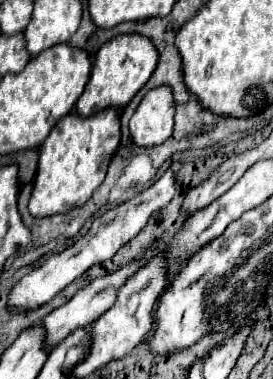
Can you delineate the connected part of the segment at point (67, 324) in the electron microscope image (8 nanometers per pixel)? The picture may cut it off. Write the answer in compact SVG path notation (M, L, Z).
M133 260L129 264L123 264L119 270L105 274L101 278L95 278L89 282L89 286L81 288L81 292L77 292L67 304L63 304L61 308L57 308L55 312L47 314L43 318L43 326L47 330L47 344L49 348L57 346L65 336L69 336L75 328L79 326L89 326L93 324L93 320L97 320L97 316L101 316L101 312L105 312L105 308L109 308L109 304L113 304L113 300L117 300L117 288L121 288L121 284L125 284L125 280L129 280L129 276L133 276L139 268L143 268L145 262L143 260Z

